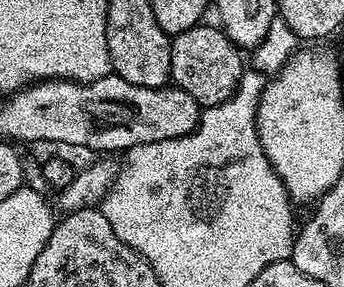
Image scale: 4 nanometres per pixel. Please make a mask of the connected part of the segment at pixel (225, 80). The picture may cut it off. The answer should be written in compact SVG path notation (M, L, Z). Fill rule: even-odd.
M201 22L195 24L190 30L182 30L182 34L171 37L172 49L170 50L170 80L173 85L182 90L186 90L186 94L190 94L190 98L194 98L199 102L201 109L213 108L222 102L226 102L235 94L236 89L240 87L240 79L246 71L246 60L242 57L241 49L236 47L236 43L224 33L224 29L215 23Z

